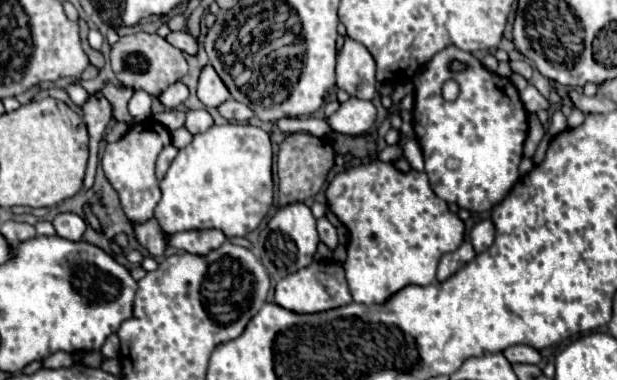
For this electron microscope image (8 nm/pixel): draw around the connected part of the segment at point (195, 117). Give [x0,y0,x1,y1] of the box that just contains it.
[185,110,213,134]

